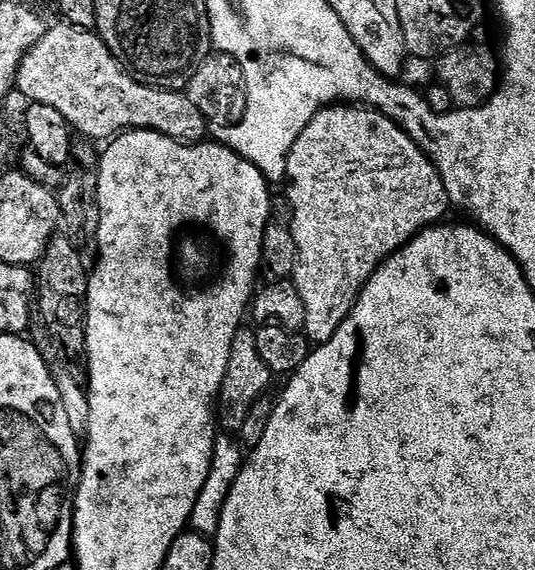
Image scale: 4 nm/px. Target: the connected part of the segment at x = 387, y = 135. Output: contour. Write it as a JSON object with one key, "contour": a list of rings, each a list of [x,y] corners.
{"contour":[[[358,104],[326,106],[324,110],[317,112],[317,116],[313,116],[313,120],[309,120],[309,128],[305,128],[305,132],[301,132],[301,136],[297,136],[297,144],[293,144],[293,148],[287,154],[286,186],[287,202],[291,205],[289,221],[293,240],[297,244],[297,264],[293,281],[297,292],[301,292],[301,301],[305,303],[303,330],[306,333],[307,341],[312,344],[327,342],[333,336],[333,332],[337,332],[337,328],[341,328],[341,324],[349,316],[351,309],[355,307],[359,293],[363,291],[365,284],[373,276],[373,272],[377,272],[377,268],[386,258],[396,254],[410,238],[415,238],[421,231],[430,230],[432,226],[442,223],[446,219],[443,217],[446,216],[447,210],[452,209],[449,192],[445,192],[445,184],[441,180],[437,168],[423,153],[423,149],[400,126],[393,124],[393,120],[389,120],[381,112]]]}

